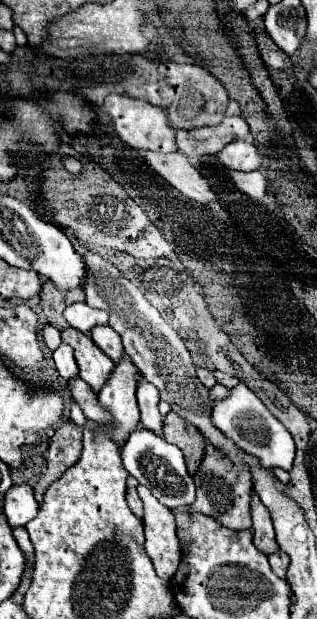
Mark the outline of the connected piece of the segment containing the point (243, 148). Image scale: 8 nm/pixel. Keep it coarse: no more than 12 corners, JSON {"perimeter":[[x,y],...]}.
{"perimeter":[[233,141],[219,151],[227,169],[255,171],[261,155],[251,141]]}

